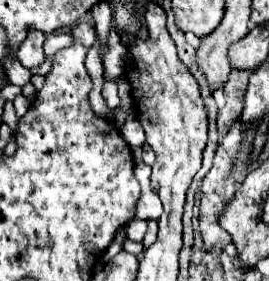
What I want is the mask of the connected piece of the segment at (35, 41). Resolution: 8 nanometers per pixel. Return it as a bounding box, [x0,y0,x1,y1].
[19,32,45,68]

